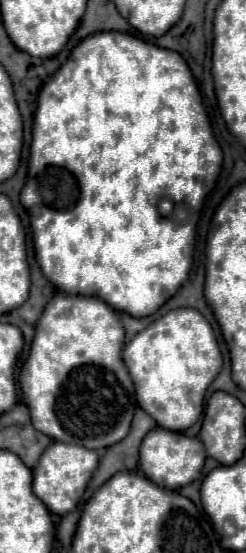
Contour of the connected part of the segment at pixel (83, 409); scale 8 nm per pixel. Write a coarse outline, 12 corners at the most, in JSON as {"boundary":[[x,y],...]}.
{"boundary":[[57,294],[21,370],[33,426],[101,450],[137,408],[125,330]]}

